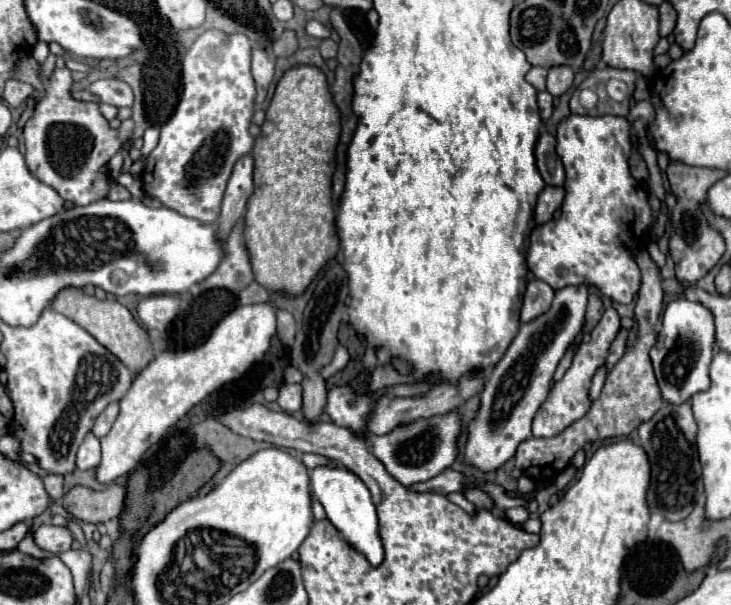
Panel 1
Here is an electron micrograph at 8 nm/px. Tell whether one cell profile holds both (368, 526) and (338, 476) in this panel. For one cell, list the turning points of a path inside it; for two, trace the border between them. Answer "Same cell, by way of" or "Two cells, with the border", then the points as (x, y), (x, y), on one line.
Same cell, by way of (355, 505), (347, 488)

